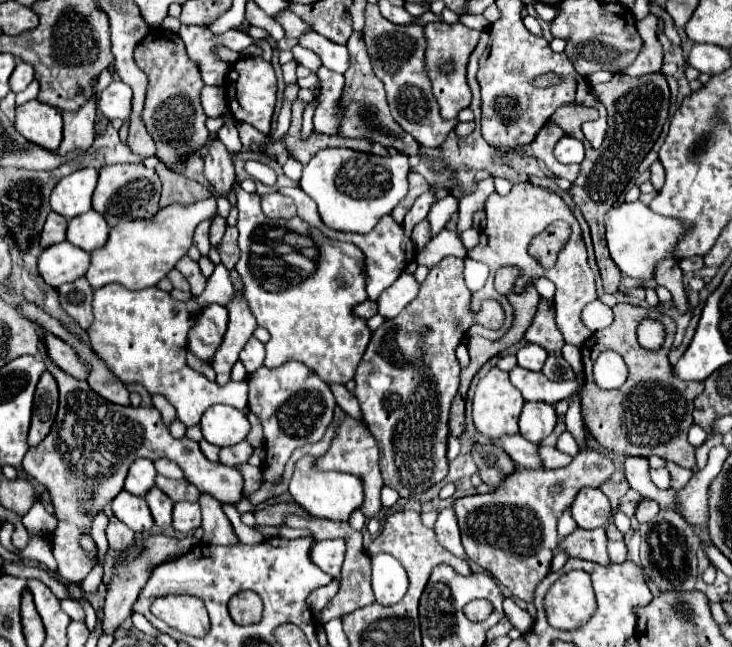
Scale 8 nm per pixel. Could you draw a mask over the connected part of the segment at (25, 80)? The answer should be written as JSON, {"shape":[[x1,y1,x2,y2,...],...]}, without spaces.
{"shape":[[18,62,18,64,16,64,16,70,12,72,12,78,10,78,12,92,24,90,32,80,34,80,34,68,32,68,32,64,28,64,28,62]]}

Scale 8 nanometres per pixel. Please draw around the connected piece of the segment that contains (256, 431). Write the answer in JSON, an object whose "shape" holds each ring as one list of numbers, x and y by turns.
{"shape":[[248,414,248,420,250,420,250,424,252,424,252,430,250,430,250,434,248,434,248,442,250,442,254,448,258,448,258,446,262,446,262,442,264,442,262,424,260,424,260,420,258,420,254,414]]}

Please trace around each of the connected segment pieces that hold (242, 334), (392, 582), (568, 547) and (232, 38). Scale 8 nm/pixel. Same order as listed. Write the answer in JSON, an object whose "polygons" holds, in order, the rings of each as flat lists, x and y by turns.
{"polygons":[[[236,292,232,302,228,302,226,308,230,312,230,322,228,322,224,342,222,342,220,350,216,352,216,362,212,364,212,368,216,370,216,382,220,382,220,384,226,384,230,380,230,370,232,370,234,362,238,360,240,350,244,348,248,338,258,328,258,322,254,318,244,294]],[[390,554,372,556,372,590,378,604,396,604,404,598,408,576,396,558]],[[596,528,596,530,576,530,570,536,564,536,560,540,560,548,568,552,568,556,572,558,582,558,582,560,590,560,596,562,600,566,608,566,610,556,606,550,608,538,606,538,606,528]],[[180,26,180,38,188,50,192,62,198,64,205,85,221,86,226,80,226,64,216,56,214,48,246,48,256,40,244,32,228,30,224,34,212,34,206,26]]]}

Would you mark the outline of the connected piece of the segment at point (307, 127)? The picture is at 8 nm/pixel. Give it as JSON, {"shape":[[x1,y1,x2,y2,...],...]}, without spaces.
{"shape":[[312,100,304,110,304,122,302,122,302,130,300,130,302,140,306,140,312,134,312,114,314,114,314,110,316,110,316,100]]}

